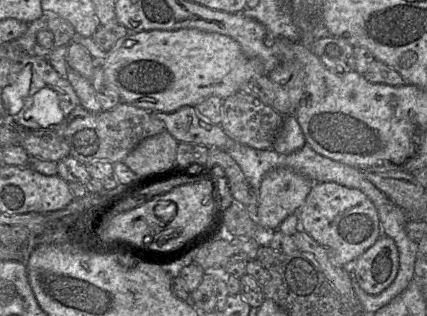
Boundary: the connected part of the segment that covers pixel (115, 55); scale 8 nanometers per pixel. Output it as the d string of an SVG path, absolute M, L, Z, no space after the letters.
M195 28L128 33L100 63L106 85L120 98L149 112L171 113L217 96L225 99L258 75L268 75L262 62L247 57L233 38Z

